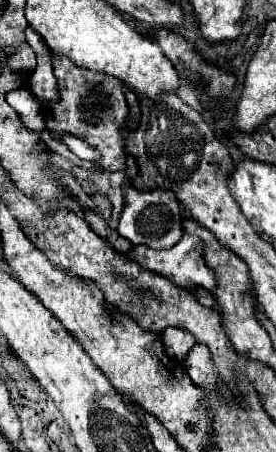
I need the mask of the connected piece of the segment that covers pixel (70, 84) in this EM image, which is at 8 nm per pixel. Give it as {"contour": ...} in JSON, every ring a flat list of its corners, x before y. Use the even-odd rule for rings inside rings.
{"contour":[[50,50,48,56,54,68,54,76,58,80,60,100,46,106,46,112,44,112,46,128,56,130,56,132,70,132,76,138,88,142,92,148,98,148,100,164,104,166,104,170,108,172,124,170,126,168,124,140,128,136,126,120,130,116,126,98,122,94,124,84,118,78,108,76,104,72,94,72,84,66,78,66,72,60,68,60,64,54]]}

